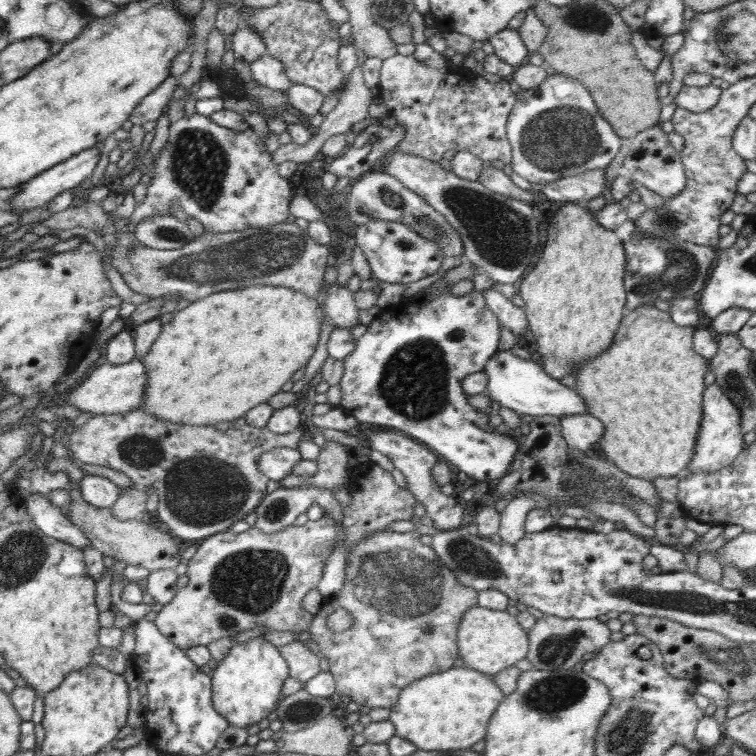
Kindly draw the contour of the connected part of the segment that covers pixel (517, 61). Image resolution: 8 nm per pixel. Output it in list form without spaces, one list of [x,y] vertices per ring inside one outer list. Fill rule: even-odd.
[[[501,30],[492,35],[489,41],[494,47],[494,54],[515,68],[527,62],[531,55],[517,30]]]

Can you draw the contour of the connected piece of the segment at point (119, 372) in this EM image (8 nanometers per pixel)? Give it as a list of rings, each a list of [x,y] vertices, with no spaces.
[[[134,358],[126,364],[102,363],[82,382],[75,385],[66,396],[64,405],[77,406],[81,412],[90,414],[120,414],[138,409],[143,403],[147,388],[147,374],[144,364]]]

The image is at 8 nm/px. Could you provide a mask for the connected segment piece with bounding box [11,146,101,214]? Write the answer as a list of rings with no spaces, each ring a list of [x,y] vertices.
[[[94,146],[75,154],[72,159],[60,162],[56,167],[48,168],[48,171],[40,172],[36,178],[22,184],[22,190],[18,190],[12,198],[12,213],[22,214],[32,208],[45,206],[64,191],[82,185],[84,180],[92,176],[100,154]]]

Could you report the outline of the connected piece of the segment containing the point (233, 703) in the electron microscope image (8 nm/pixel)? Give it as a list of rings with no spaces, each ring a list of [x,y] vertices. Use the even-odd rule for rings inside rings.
[[[260,636],[242,644],[234,643],[210,676],[212,705],[216,712],[230,725],[246,729],[249,724],[256,724],[275,711],[283,682],[290,674],[279,648],[268,643],[266,637]]]

